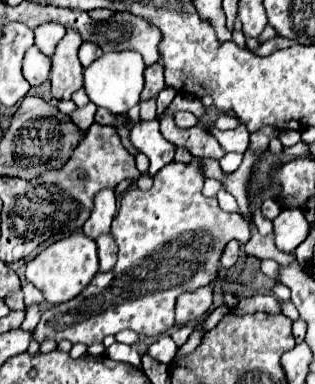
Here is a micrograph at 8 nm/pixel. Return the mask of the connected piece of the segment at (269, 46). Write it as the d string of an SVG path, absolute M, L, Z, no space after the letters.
M271 38L271 40L263 42L263 44L259 44L259 48L257 48L257 50L251 50L251 52L257 54L257 56L267 56L267 54L279 50L279 48L289 48L289 46L293 46L291 40L285 40L285 38Z

